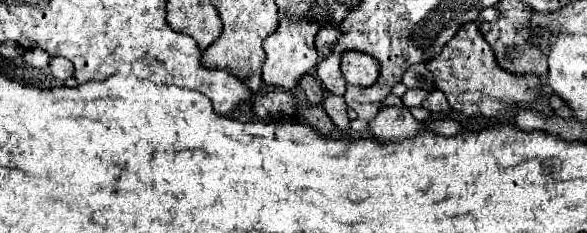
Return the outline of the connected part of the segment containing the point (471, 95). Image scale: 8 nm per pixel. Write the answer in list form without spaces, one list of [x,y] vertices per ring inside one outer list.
[[[476,22],[462,26],[446,46],[444,54],[426,62],[428,70],[434,76],[434,84],[440,92],[446,94],[450,106],[464,116],[486,116],[486,118],[504,118],[510,110],[516,110],[522,104],[530,104],[540,96],[542,80],[534,74],[516,76],[506,74],[496,66],[496,56],[488,42],[484,42]]]

